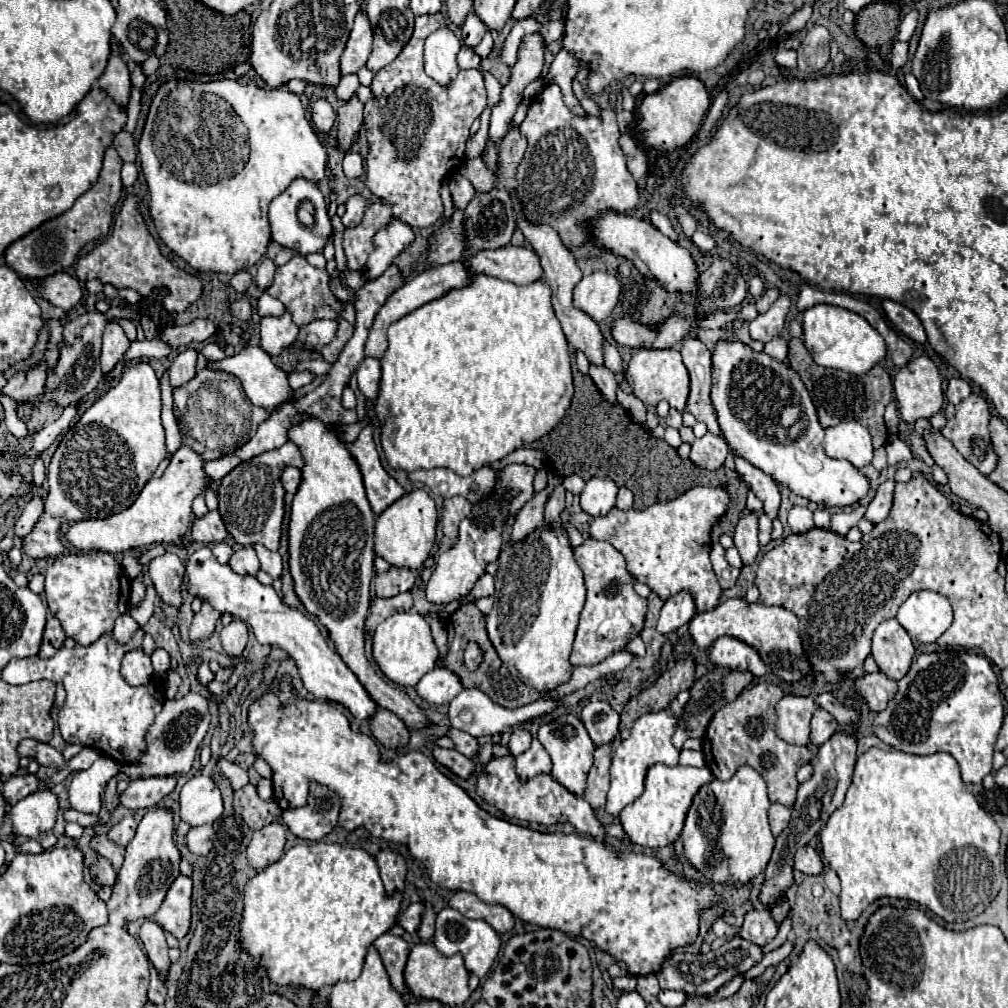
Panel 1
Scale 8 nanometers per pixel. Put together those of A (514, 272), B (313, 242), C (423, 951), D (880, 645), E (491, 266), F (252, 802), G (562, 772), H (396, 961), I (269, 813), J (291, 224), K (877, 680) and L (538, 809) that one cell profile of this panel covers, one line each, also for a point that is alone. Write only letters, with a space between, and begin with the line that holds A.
A E
B J
C
D
F I
G
H
K
L

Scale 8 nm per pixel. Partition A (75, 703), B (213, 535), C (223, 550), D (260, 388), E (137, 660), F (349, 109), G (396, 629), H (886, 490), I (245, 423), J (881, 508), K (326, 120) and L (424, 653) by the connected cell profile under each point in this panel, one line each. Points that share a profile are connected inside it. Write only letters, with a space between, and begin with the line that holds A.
A
B
C
D
E
F
G L
H J
I
K

